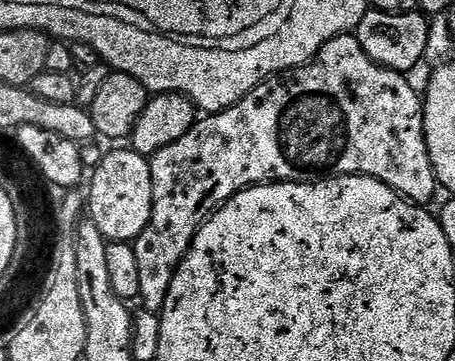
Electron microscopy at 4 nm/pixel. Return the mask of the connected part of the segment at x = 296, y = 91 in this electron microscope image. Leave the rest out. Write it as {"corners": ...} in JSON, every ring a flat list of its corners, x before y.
{"corners":[[347,33,337,35,328,45,324,45,317,57,302,67,294,67,290,71,284,71,280,75,274,75,266,79,248,97,244,97,236,105,232,105,223,111,216,111,199,118,180,141,172,141,172,145,164,145,155,155,149,156,150,168,152,169,152,217,140,233,140,237,134,240,134,252,136,253,136,265,140,268,140,293,138,299,141,306,148,311,161,312,164,301,168,297,168,289,172,289,172,277,176,269,184,261,196,233,206,222,208,216,217,211,222,204,246,187,256,187,260,183,308,183,317,181,323,177,336,175,371,175,373,179,384,181,393,191,407,198,412,203,419,205,429,204,429,199,434,194,439,194,438,178,432,169,432,157,428,153,426,144,426,134,424,133,424,117,422,108,424,99,421,94,414,92,414,87,409,83,407,76,401,71,393,71,387,67,381,67,379,63,374,63,372,57,364,51,357,34]]}

